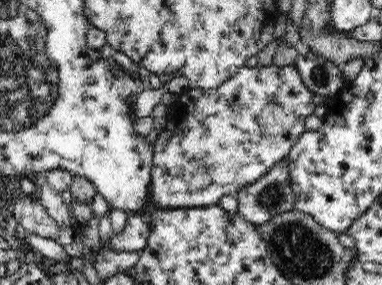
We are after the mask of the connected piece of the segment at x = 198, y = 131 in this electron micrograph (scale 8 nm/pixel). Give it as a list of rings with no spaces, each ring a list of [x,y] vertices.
[[[276,65],[270,67],[256,66],[254,68],[242,67],[237,73],[228,77],[221,85],[212,89],[202,88],[188,88],[183,90],[180,94],[175,94],[170,97],[168,120],[165,127],[157,137],[153,144],[153,168],[152,168],[152,185],[151,185],[151,205],[155,209],[182,209],[182,207],[204,207],[212,206],[219,203],[224,195],[235,195],[242,187],[252,185],[253,182],[258,181],[260,177],[266,175],[271,170],[274,164],[278,164],[287,157],[292,149],[292,145],[296,143],[296,139],[300,137],[306,129],[304,122],[306,118],[312,114],[317,107],[312,100],[313,91],[310,91],[306,84],[302,82],[300,73],[295,66],[285,66],[278,68]]]

